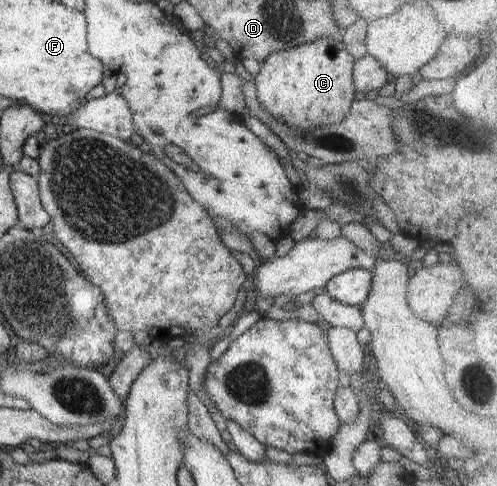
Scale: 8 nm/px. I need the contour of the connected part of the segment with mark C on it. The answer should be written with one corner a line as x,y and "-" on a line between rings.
319,37
289,49
267,55
253,82
255,96
261,109
273,115
283,125
315,129
337,124
347,116
353,94
352,66
354,58
345,50
341,40

